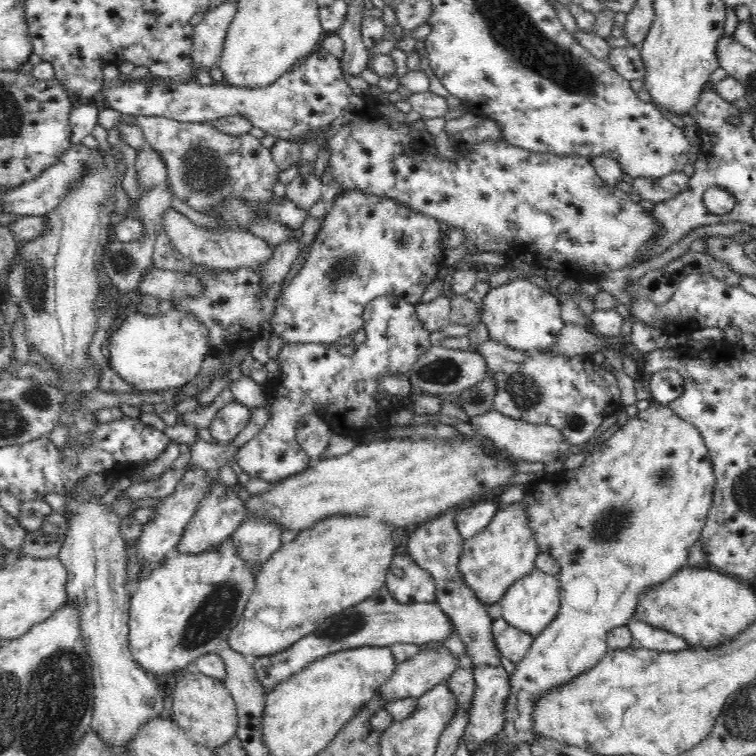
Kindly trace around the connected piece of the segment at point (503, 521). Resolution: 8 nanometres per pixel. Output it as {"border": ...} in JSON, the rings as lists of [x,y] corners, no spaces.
{"border":[[[521,501],[498,503],[492,522],[482,532],[463,542],[459,571],[480,602],[487,606],[498,603],[516,580],[536,568],[535,560],[540,552],[535,538],[528,525],[527,510]]]}

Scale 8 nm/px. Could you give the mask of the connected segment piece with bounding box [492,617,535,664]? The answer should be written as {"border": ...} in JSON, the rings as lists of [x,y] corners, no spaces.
{"border":[[[502,617],[493,622],[492,635],[496,639],[496,647],[498,647],[501,656],[510,659],[514,664],[521,662],[535,639],[527,632],[512,627]]]}

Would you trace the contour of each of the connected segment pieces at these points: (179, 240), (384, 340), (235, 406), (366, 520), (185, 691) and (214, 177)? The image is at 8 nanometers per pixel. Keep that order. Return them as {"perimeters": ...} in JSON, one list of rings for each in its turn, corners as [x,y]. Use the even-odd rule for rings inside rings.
{"perimeters":[[[[173,207],[166,209],[164,216],[163,230],[170,238],[172,247],[181,259],[190,258],[192,262],[197,264],[207,265],[218,270],[235,271],[242,267],[262,266],[263,268],[272,256],[274,245],[258,238],[249,230],[206,229],[206,227],[197,226]]],[[[394,295],[376,297],[367,304],[363,312],[363,328],[367,334],[365,342],[353,350],[343,350],[324,343],[286,343],[278,353],[279,374],[269,383],[264,384],[268,407],[270,407],[270,420],[262,432],[256,434],[236,452],[233,457],[242,471],[253,478],[262,478],[266,482],[275,483],[283,478],[288,478],[306,470],[311,461],[307,453],[299,446],[297,438],[297,425],[303,417],[310,414],[320,415],[333,433],[346,435],[354,439],[358,445],[370,440],[386,440],[391,429],[388,412],[381,409],[374,400],[374,394],[382,392],[381,382],[378,378],[393,374],[394,376],[406,376],[410,374],[410,368],[430,348],[430,331],[422,327],[416,305],[410,304],[406,299]]],[[[237,401],[222,407],[209,426],[212,438],[222,445],[234,441],[251,420],[250,410]]],[[[334,515],[324,518],[321,522],[313,525],[311,528],[306,528],[300,531],[298,536],[292,542],[280,545],[279,549],[257,570],[255,574],[255,587],[252,591],[251,597],[248,599],[248,604],[238,621],[238,624],[232,629],[228,636],[228,644],[232,649],[240,652],[249,659],[255,659],[261,656],[268,656],[277,652],[282,652],[291,644],[298,642],[304,636],[308,636],[310,632],[314,632],[317,626],[328,618],[328,616],[335,615],[337,612],[342,612],[345,608],[356,606],[359,602],[370,598],[376,591],[385,587],[387,581],[388,569],[392,556],[394,556],[394,540],[392,539],[392,532],[395,529],[390,525],[384,523],[382,520],[370,518],[369,516],[346,516]]],[[[192,669],[184,673],[180,681],[176,681],[170,692],[173,699],[173,721],[186,733],[186,736],[196,744],[204,745],[212,751],[226,744],[236,733],[239,723],[237,706],[225,683],[205,676]]],[[[135,116],[136,124],[143,130],[149,145],[160,155],[167,170],[167,182],[174,193],[174,197],[184,200],[190,208],[198,212],[208,212],[214,206],[222,204],[230,198],[244,198],[248,203],[260,203],[271,200],[273,188],[278,182],[281,171],[274,162],[271,149],[260,143],[260,139],[250,133],[228,134],[212,126],[208,122],[180,122],[163,116]]]]}

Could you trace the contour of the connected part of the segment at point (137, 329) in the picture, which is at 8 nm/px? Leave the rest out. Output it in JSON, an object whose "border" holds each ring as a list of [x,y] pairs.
{"border":[[[169,307],[156,316],[131,312],[109,337],[109,366],[133,389],[157,391],[184,387],[199,372],[209,354],[208,329],[195,316]]]}

